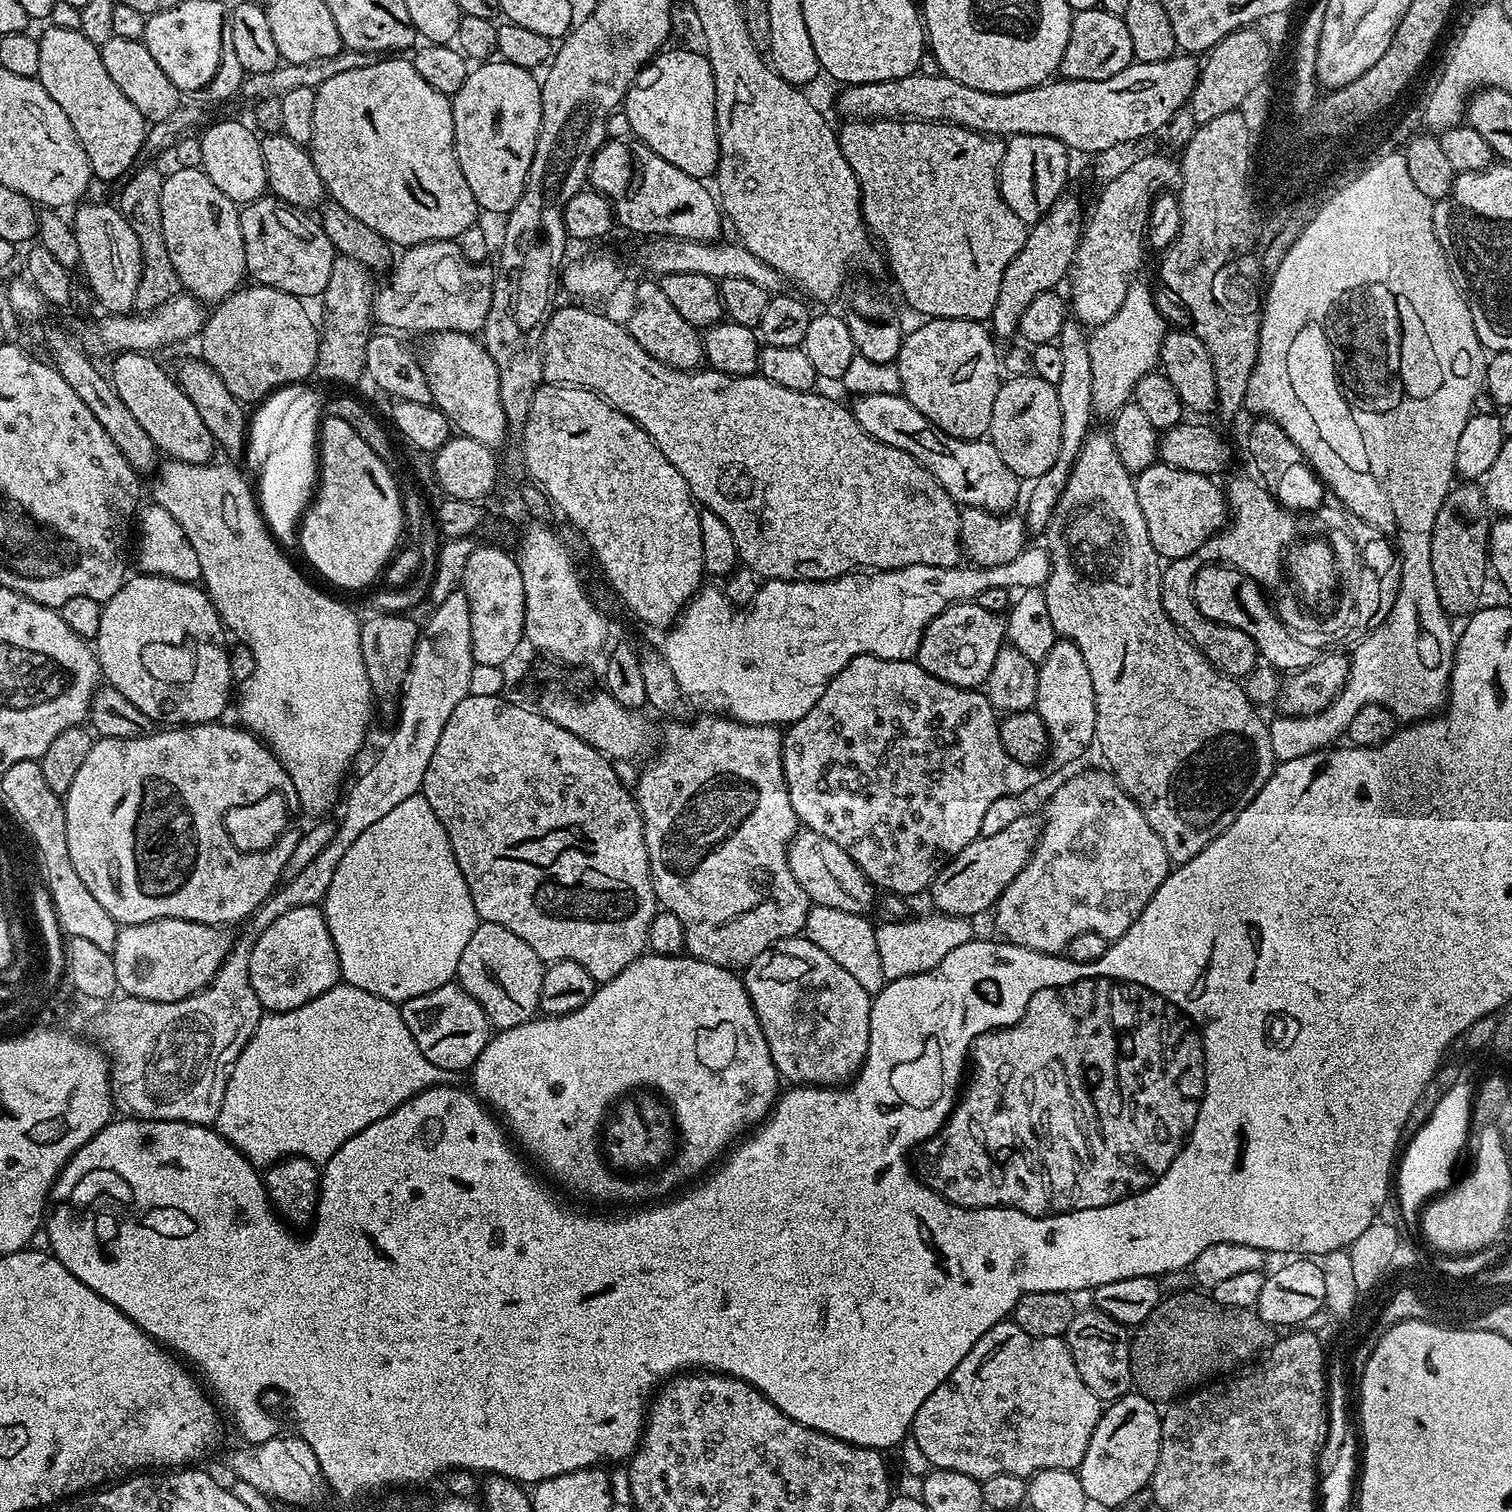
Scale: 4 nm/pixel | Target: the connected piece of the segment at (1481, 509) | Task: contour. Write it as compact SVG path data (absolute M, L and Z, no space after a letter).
M1476 482L1461 484L1461 488L1456 486L1449 491L1432 527L1434 586L1438 586L1438 598L1445 612L1452 618L1464 618L1476 611L1481 603L1480 595L1484 592L1484 571L1487 573L1490 568L1490 519L1488 520L1483 487Z

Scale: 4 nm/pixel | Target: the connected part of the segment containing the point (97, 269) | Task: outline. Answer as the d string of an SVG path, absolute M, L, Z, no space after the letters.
M81 203L75 209L76 217L70 220L81 255L79 267L84 268L88 288L105 313L113 316L131 313L136 308L138 282L142 278L142 250L138 250L138 237L130 230L130 222L126 222L119 207L88 203Z

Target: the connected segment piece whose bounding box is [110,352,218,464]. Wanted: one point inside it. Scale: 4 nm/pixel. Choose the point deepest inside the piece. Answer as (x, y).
(163, 409)

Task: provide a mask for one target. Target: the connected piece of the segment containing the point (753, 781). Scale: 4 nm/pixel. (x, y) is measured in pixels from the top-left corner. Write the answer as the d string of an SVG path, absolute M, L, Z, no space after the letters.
M708 714L697 720L672 722L664 732L664 741L660 744L660 753L645 766L636 780L634 795L640 807L640 817L644 819L644 837L648 861L652 871L652 884L656 887L656 899L667 911L682 922L684 931L684 947L687 955L696 956L699 960L709 960L723 968L743 969L751 964L758 954L773 948L779 940L801 935L810 909L810 901L806 890L798 886L798 878L790 870L788 861L788 845L798 831L798 821L794 814L794 806L790 806L788 783L784 777L782 766L782 750L784 738L781 729L775 724L743 724L740 720L729 718L724 714Z

